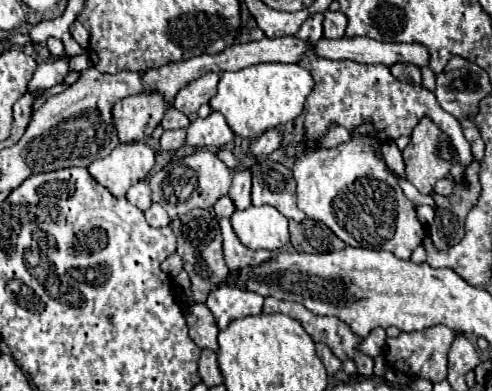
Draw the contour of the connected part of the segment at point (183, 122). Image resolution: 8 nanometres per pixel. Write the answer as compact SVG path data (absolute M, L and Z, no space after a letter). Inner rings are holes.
M168 108L166 110L166 114L164 114L164 118L162 118L162 126L164 126L164 130L174 130L174 128L186 128L190 124L190 120L188 120L188 116L186 114L180 114L176 108Z

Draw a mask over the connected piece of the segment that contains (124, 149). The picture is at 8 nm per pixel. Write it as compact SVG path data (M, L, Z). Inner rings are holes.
M146 142L118 144L106 158L88 166L90 176L110 190L112 196L122 198L126 190L144 180L154 166L154 152Z

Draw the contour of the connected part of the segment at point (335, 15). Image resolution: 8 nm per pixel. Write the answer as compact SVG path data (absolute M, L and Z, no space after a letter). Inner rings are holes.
M324 12L324 38L342 38L346 34L348 18L342 12Z

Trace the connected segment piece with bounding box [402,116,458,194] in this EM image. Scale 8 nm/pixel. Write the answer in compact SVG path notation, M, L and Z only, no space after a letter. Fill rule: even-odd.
M428 116L420 118L420 122L416 124L416 128L410 134L410 144L404 148L402 154L404 154L404 162L406 162L408 180L424 194L432 192L432 188L436 184L436 176L440 180L448 174L448 170L452 168L452 160L458 162L458 154L450 142L450 138ZM434 170L438 170L438 174Z

